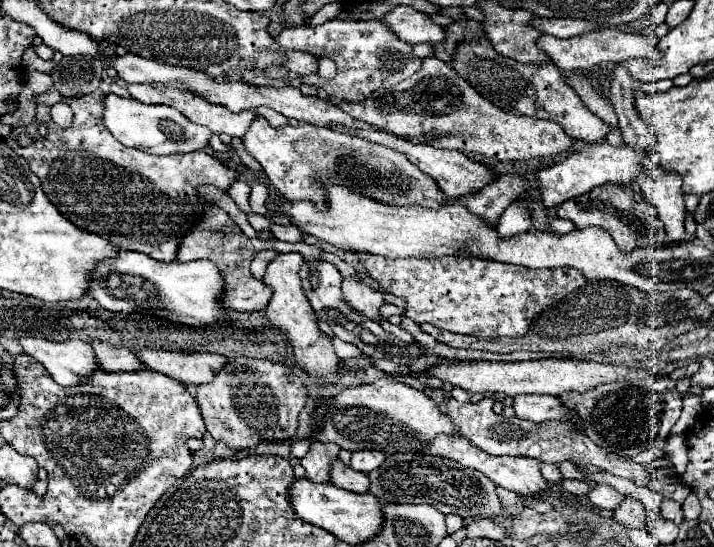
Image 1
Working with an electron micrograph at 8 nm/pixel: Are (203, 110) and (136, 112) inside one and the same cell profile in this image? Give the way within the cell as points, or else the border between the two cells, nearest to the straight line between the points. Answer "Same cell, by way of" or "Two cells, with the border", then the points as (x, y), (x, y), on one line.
Two cells, with the border (132, 98), (145, 104), (162, 104), (175, 107), (180, 110), (180, 113), (186, 115), (190, 121), (208, 127), (215, 134)

